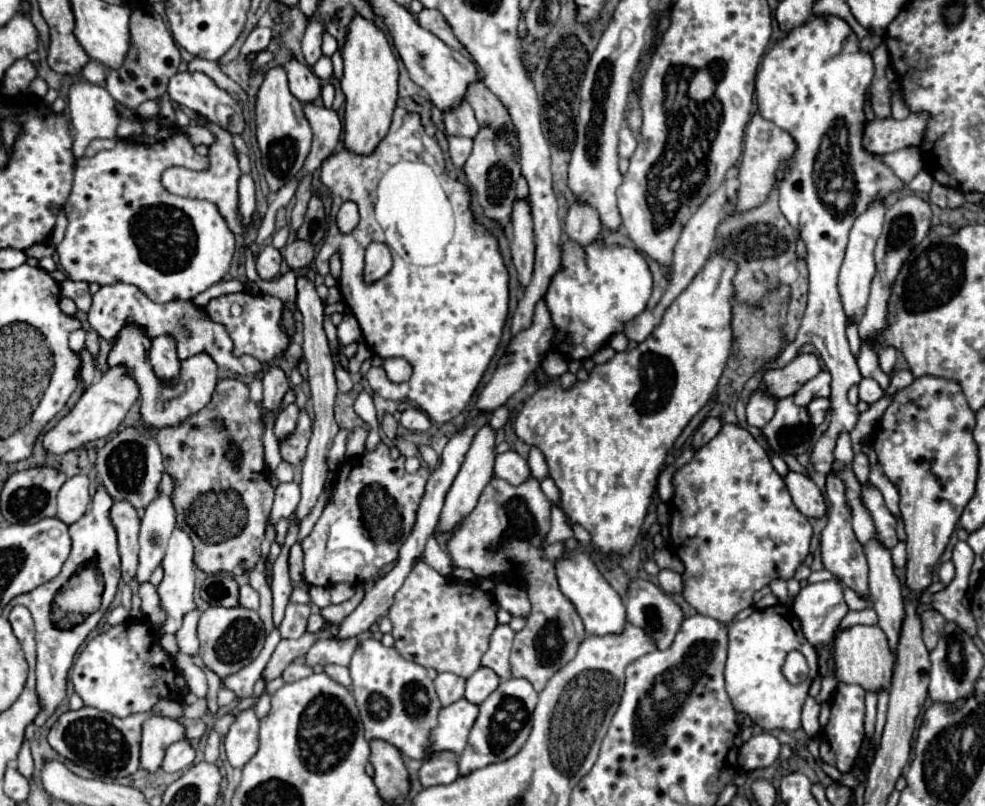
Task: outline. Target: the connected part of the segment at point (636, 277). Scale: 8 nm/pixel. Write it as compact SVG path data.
M568 240L562 246L562 266L564 266L564 272L558 272L552 278L550 288L546 292L546 302L548 302L555 327L554 348L566 354L566 358L584 360L584 358L590 358L598 348L606 346L616 332L622 332L624 322L632 320L634 316L646 310L646 302L652 292L652 274L640 252L626 246L604 248L598 242L592 242L588 248L576 248L576 244Z

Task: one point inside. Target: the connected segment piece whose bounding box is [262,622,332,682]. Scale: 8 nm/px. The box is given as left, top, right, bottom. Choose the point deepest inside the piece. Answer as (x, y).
(287, 651)

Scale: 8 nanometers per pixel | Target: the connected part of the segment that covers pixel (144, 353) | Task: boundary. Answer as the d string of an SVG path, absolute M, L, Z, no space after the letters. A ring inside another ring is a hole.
M126 326L122 328L122 332L116 338L116 344L108 356L108 364L110 366L126 366L130 376L134 378L134 382L138 384L140 390L140 416L144 422L146 430L160 430L160 428L170 428L170 426L178 426L182 424L188 416L196 414L198 410L202 410L208 402L210 396L216 388L218 382L218 366L214 364L214 360L210 356L204 356L204 352L200 356L188 358L180 364L180 376L174 384L166 384L162 380L158 380L158 376L154 374L152 366L149 364L148 354L151 340L143 332L140 332L136 326Z

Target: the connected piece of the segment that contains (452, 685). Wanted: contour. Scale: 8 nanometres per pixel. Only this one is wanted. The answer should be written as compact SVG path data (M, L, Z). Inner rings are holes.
M442 672L436 676L434 686L436 686L436 694L442 706L450 706L464 696L464 682L466 682L464 678L450 674L450 672Z

